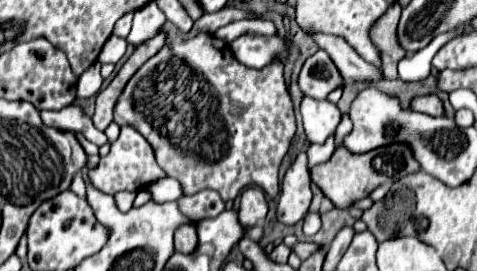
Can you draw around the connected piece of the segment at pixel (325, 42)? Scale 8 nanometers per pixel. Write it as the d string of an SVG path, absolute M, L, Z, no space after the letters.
M311 33L311 37L323 51L329 53L331 61L337 65L343 79L357 83L357 81L369 81L369 79L381 77L381 69L363 61L351 49L351 45L347 41L343 41L341 37L333 37L327 33Z

